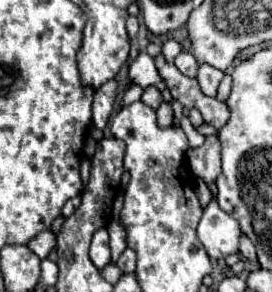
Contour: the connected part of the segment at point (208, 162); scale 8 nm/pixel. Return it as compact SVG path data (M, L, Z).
M208 137L202 147L186 151L186 165L194 177L202 181L216 183L220 169L220 143L218 137Z

